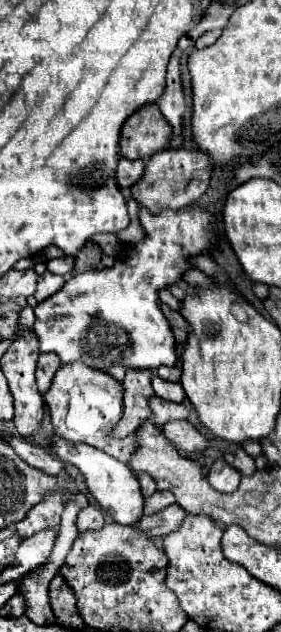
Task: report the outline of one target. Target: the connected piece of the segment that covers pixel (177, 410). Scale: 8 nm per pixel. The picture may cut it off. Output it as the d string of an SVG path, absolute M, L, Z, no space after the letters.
M158 396L150 398L150 406L152 406L152 412L154 412L154 424L156 424L156 426L164 426L164 424L170 422L170 420L188 418L188 414L190 414L184 404L168 402L168 400L162 400L162 398L158 398Z

